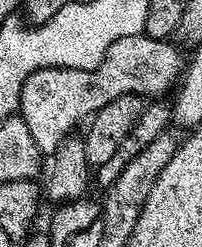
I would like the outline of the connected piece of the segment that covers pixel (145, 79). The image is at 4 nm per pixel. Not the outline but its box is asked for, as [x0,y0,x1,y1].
[18,33,186,156]

